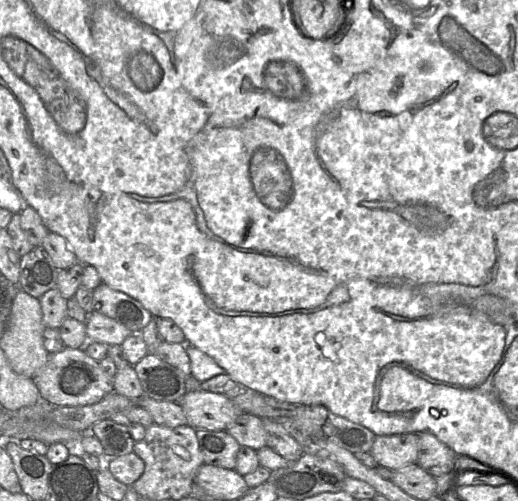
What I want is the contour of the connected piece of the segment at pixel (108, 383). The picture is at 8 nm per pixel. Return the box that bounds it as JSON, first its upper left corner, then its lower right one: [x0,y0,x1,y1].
[33,347,113,406]

